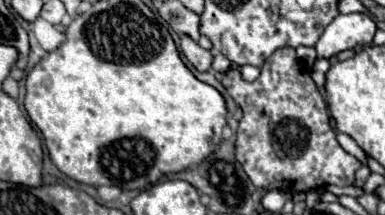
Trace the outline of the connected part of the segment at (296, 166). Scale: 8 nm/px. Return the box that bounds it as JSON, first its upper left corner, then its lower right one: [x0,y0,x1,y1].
[222,48,362,192]

